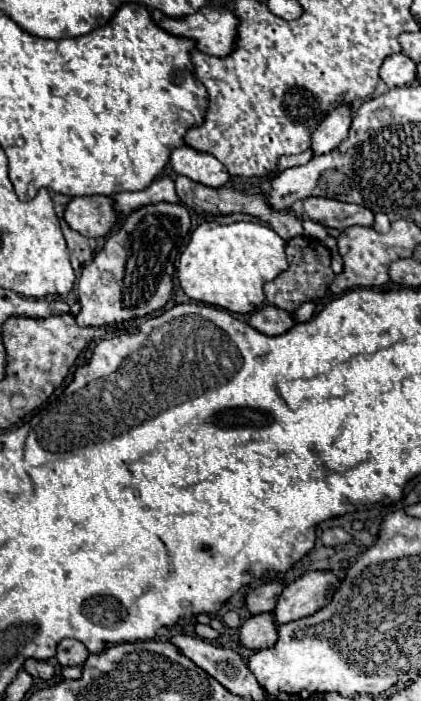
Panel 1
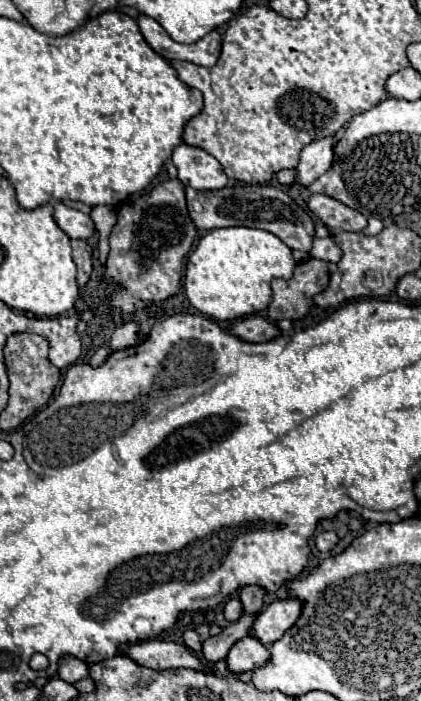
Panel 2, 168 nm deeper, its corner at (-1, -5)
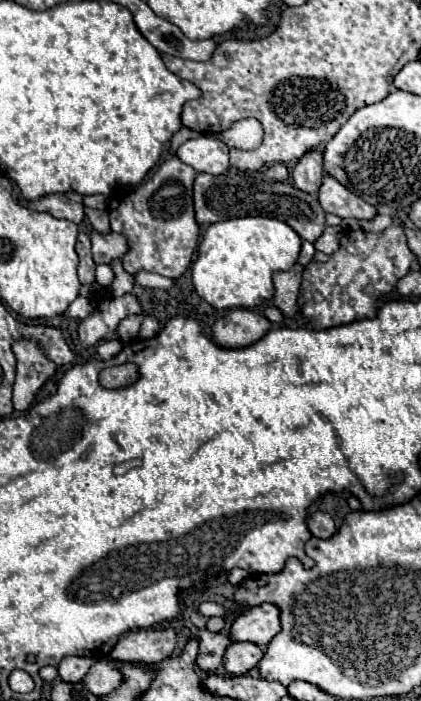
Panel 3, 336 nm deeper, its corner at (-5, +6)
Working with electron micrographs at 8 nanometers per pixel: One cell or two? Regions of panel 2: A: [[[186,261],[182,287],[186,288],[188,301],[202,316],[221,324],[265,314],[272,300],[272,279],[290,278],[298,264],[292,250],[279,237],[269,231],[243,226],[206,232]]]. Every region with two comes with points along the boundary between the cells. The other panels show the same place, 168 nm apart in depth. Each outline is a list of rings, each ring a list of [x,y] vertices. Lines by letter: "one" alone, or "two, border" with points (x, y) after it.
A: one

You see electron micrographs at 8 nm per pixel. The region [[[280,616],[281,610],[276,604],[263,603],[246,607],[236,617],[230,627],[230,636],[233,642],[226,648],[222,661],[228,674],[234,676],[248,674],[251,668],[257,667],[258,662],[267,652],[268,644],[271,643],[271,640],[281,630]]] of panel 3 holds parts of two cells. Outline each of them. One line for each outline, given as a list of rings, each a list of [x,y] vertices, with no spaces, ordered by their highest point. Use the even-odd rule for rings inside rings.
[[[276,604],[251,605],[241,612],[230,627],[230,636],[237,642],[254,642],[267,648],[281,630],[281,610]]]
[[[231,642],[223,655],[222,664],[230,675],[248,674],[267,652],[266,648],[254,642]]]

